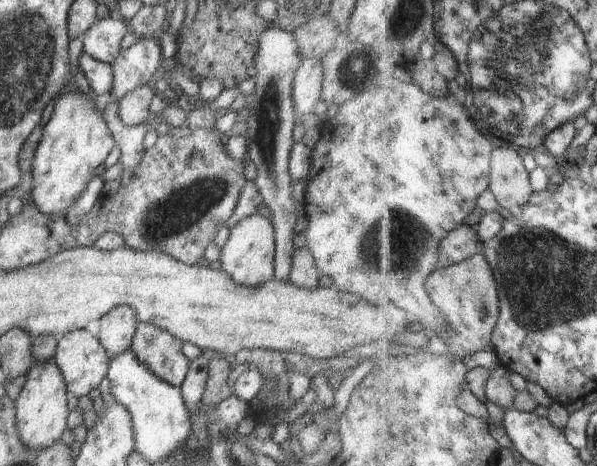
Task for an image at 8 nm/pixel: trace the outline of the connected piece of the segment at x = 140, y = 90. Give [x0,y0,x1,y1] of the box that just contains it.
[118,84,155,127]

